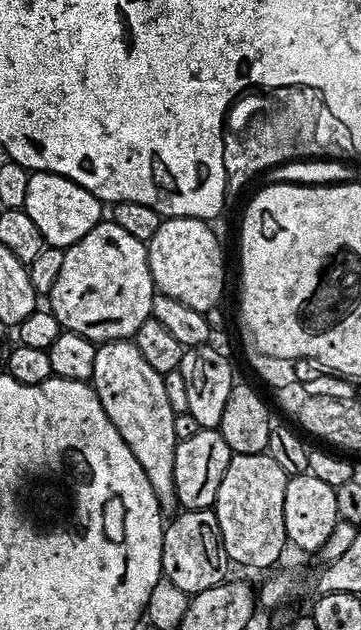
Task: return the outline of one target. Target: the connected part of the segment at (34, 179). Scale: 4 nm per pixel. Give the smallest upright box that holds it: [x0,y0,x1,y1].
[24,170,104,248]

